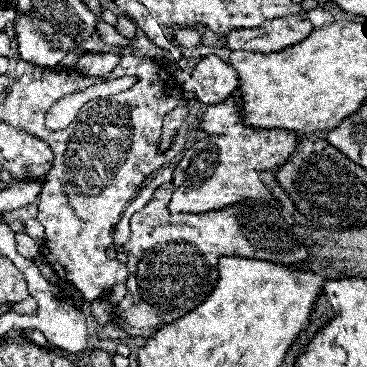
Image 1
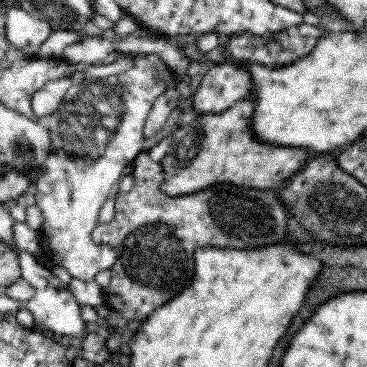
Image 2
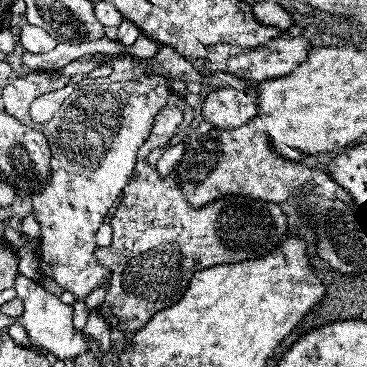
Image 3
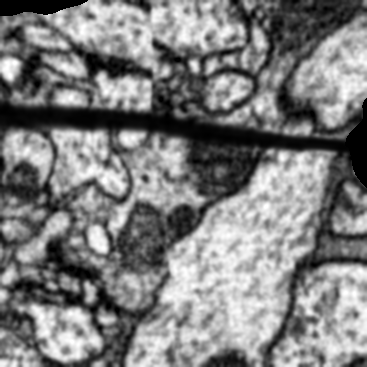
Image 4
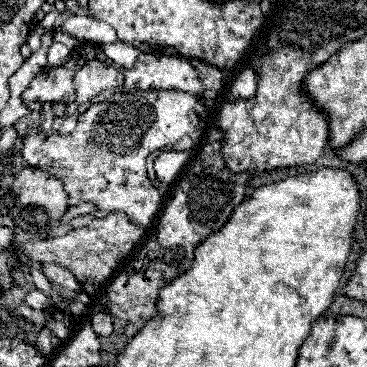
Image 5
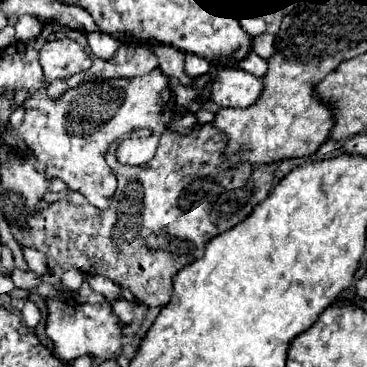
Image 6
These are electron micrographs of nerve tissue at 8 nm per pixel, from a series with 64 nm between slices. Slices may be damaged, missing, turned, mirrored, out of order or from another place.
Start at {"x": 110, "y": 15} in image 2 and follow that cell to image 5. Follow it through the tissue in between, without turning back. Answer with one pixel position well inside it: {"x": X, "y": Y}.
{"x": 87, "y": 30}

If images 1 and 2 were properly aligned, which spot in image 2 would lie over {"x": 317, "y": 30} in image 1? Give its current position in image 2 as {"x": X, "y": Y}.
{"x": 323, "y": 44}

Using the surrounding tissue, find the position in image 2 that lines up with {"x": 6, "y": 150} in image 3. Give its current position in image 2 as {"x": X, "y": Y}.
{"x": 15, "y": 149}

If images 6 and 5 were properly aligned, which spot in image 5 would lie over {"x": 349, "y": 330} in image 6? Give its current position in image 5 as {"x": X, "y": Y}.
{"x": 345, "y": 336}

